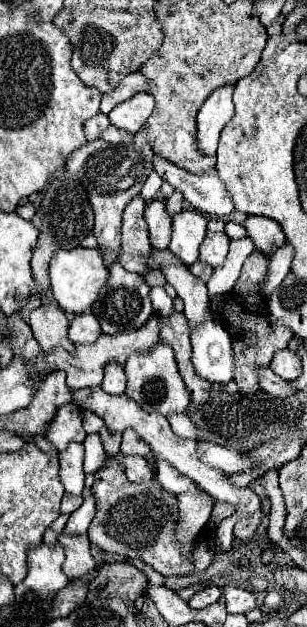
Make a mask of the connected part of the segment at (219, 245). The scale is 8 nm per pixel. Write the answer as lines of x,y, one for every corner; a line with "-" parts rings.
206,232
206,238
200,246
200,260
208,262
212,268
220,266
228,254
228,244
230,244
230,238
226,234

